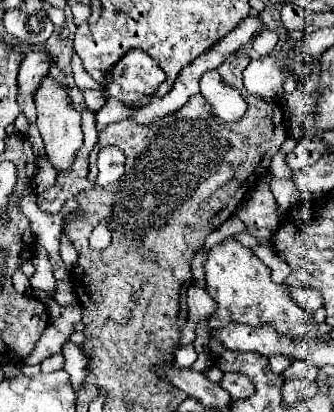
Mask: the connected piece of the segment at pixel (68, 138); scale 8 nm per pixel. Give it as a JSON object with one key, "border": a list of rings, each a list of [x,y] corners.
{"border":[[[46,75],[40,83],[40,87],[34,93],[34,103],[38,111],[36,125],[40,129],[40,135],[44,139],[44,149],[46,155],[50,157],[50,163],[54,165],[56,171],[64,171],[72,165],[72,159],[76,151],[82,147],[82,129],[80,129],[80,113],[74,109],[68,89],[60,85],[52,75]]]}

